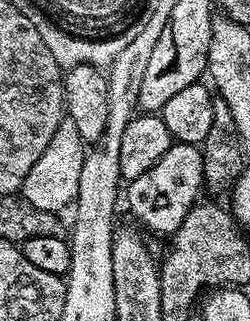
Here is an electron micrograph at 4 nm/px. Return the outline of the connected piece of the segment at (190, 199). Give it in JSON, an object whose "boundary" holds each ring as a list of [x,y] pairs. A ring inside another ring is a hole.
{"boundary":[[[174,141],[172,146],[159,156],[159,160],[143,176],[132,179],[129,186],[129,210],[153,234],[171,236],[183,224],[187,212],[198,201],[202,193],[205,173],[205,155],[200,145]]]}

